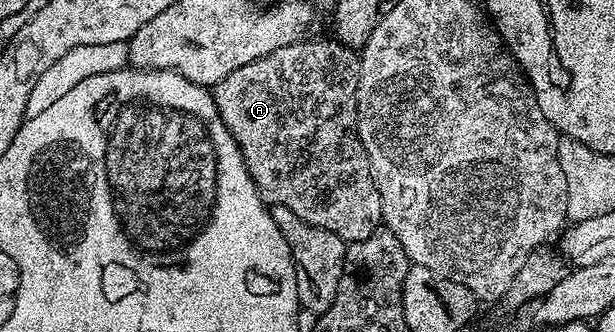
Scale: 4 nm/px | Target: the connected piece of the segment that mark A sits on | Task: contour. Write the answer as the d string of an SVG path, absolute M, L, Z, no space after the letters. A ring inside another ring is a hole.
M336 39L313 40L279 47L271 51L271 55L231 71L227 79L212 86L213 101L266 205L291 207L299 219L323 227L323 231L331 231L347 243L362 241L382 228L383 222L379 191L373 181L367 151L357 134L361 59L358 50L350 49Z

